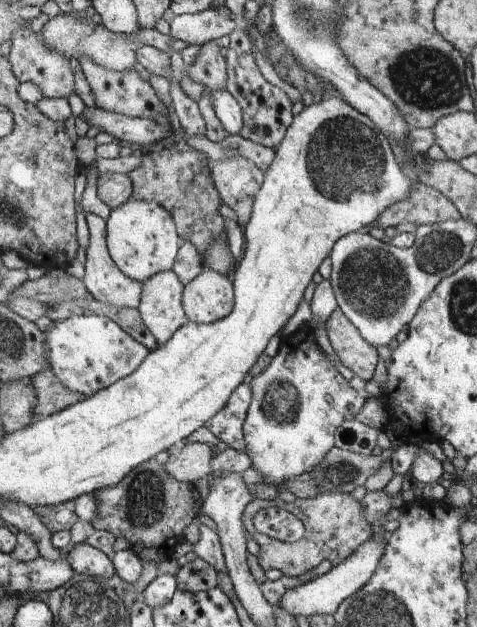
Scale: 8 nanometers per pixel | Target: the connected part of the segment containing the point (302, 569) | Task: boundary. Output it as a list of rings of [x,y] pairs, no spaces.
[[[333,491],[321,492],[319,495],[313,495],[311,498],[297,497],[293,502],[283,503],[283,509],[290,511],[298,517],[303,523],[305,533],[301,541],[297,543],[283,543],[276,539],[271,539],[267,535],[259,533],[249,515],[257,515],[263,507],[269,507],[269,501],[259,501],[255,499],[245,506],[243,513],[243,525],[259,546],[259,552],[256,558],[264,572],[277,569],[283,576],[297,578],[311,569],[315,569],[323,560],[329,560],[333,566],[341,563],[347,556],[351,555],[357,547],[365,543],[369,537],[372,537],[372,527],[365,521],[360,501],[357,501],[351,495],[351,492],[333,493]]]

